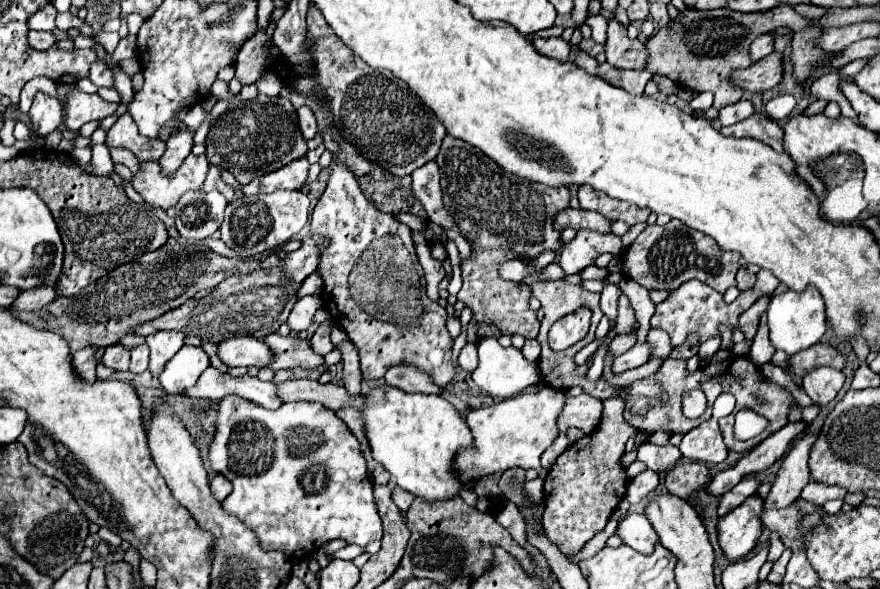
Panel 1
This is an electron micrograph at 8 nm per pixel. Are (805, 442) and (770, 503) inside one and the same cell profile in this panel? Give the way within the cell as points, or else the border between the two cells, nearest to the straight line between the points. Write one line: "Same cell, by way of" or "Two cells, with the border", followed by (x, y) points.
Same cell, by way of (788, 472)

